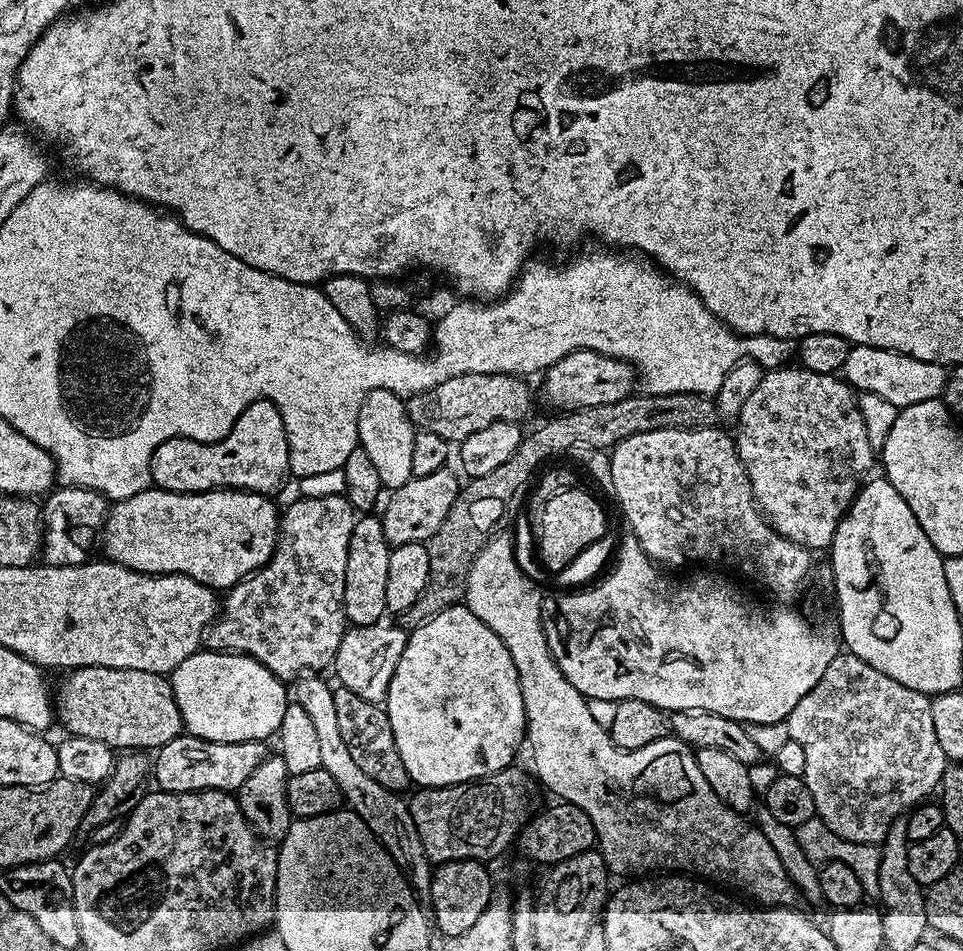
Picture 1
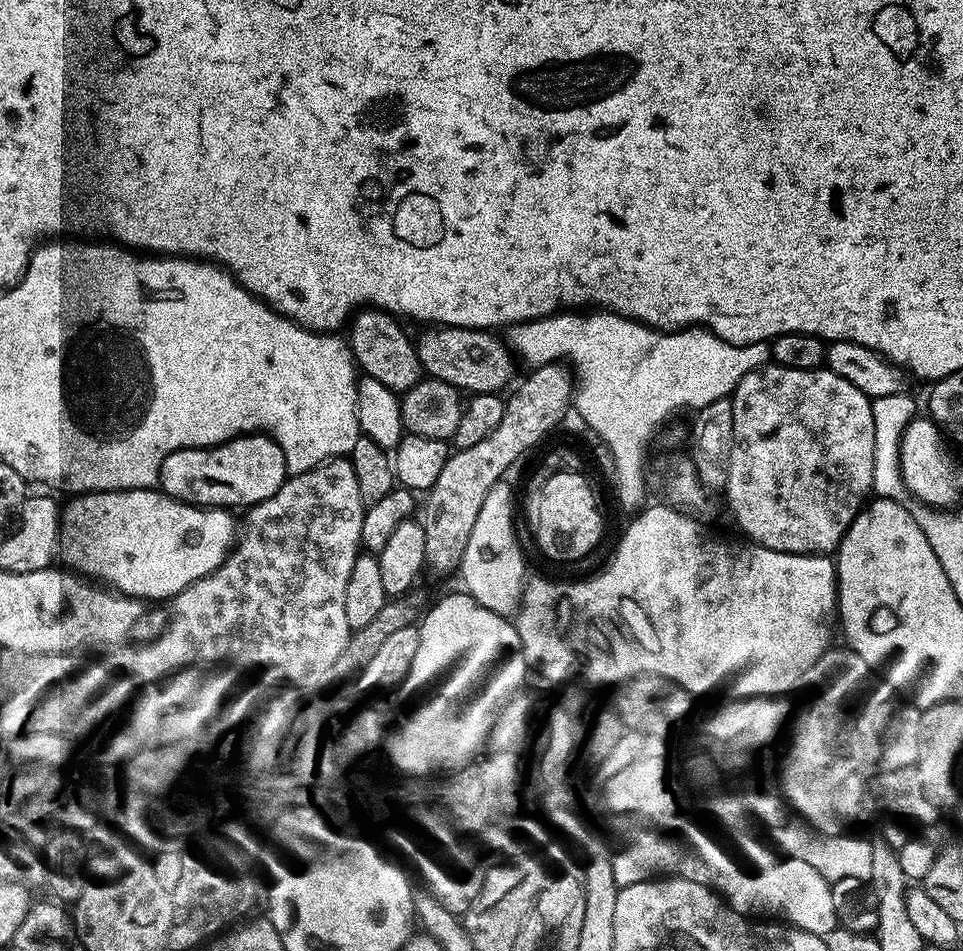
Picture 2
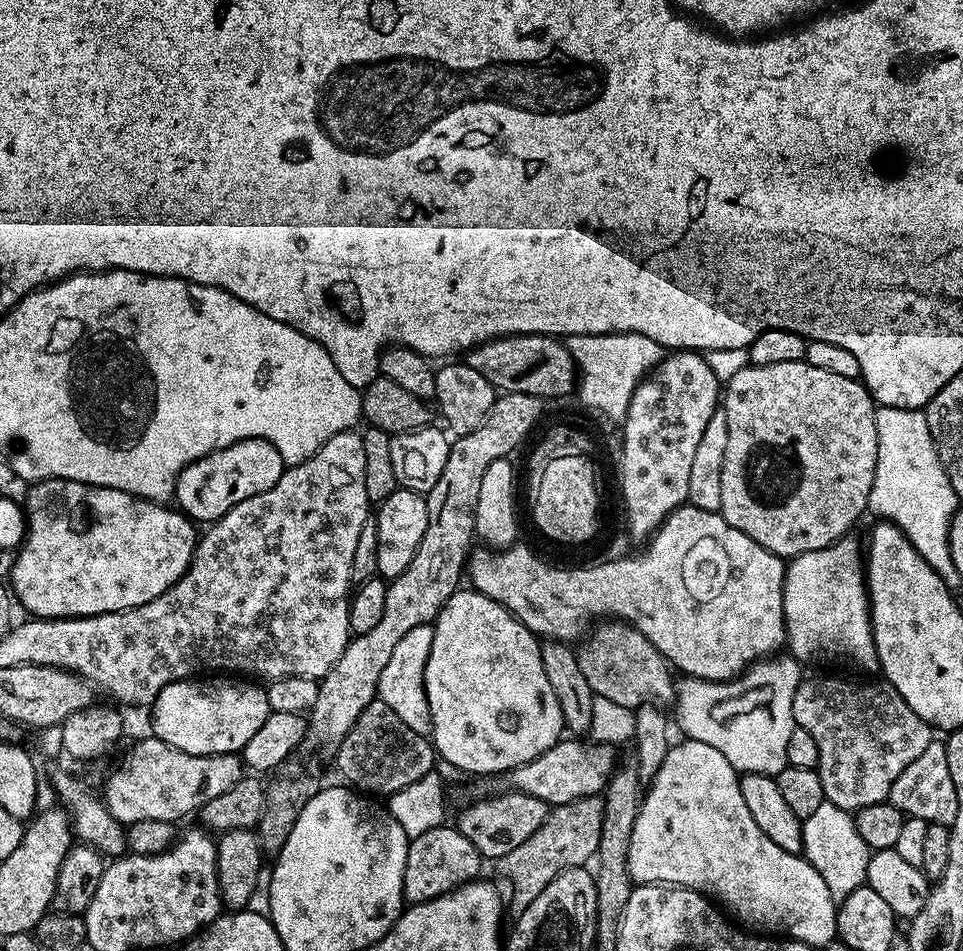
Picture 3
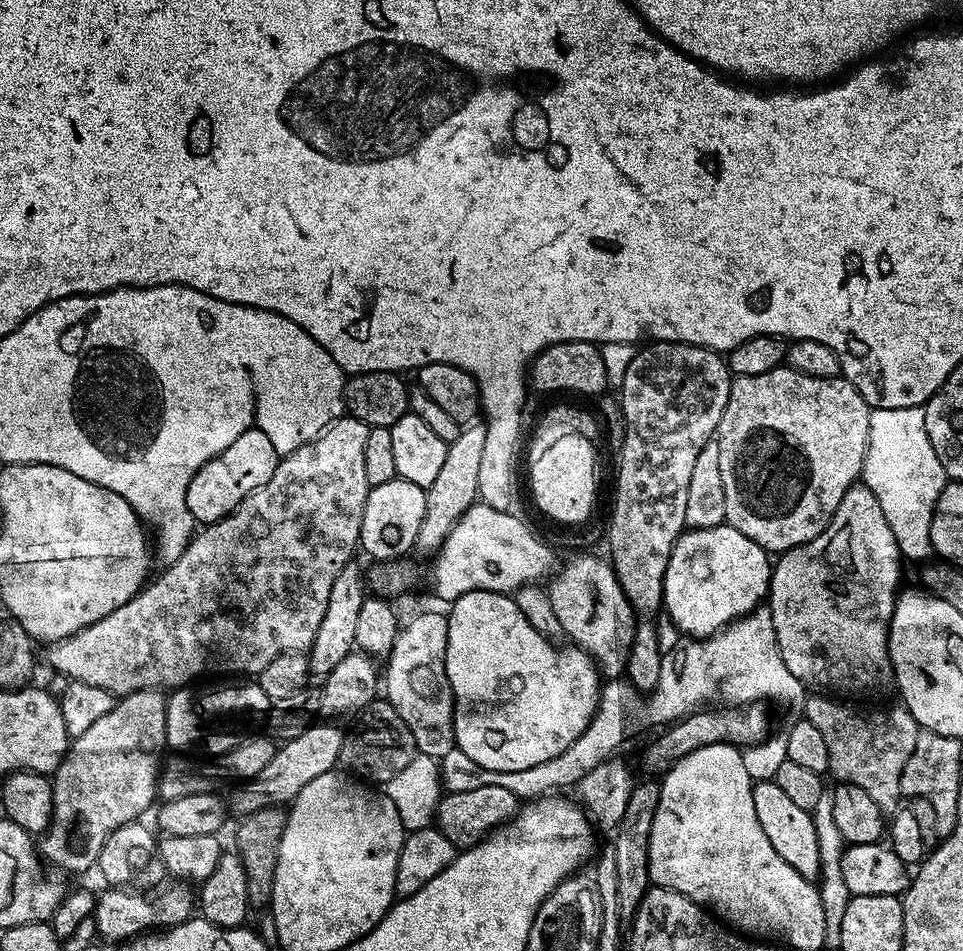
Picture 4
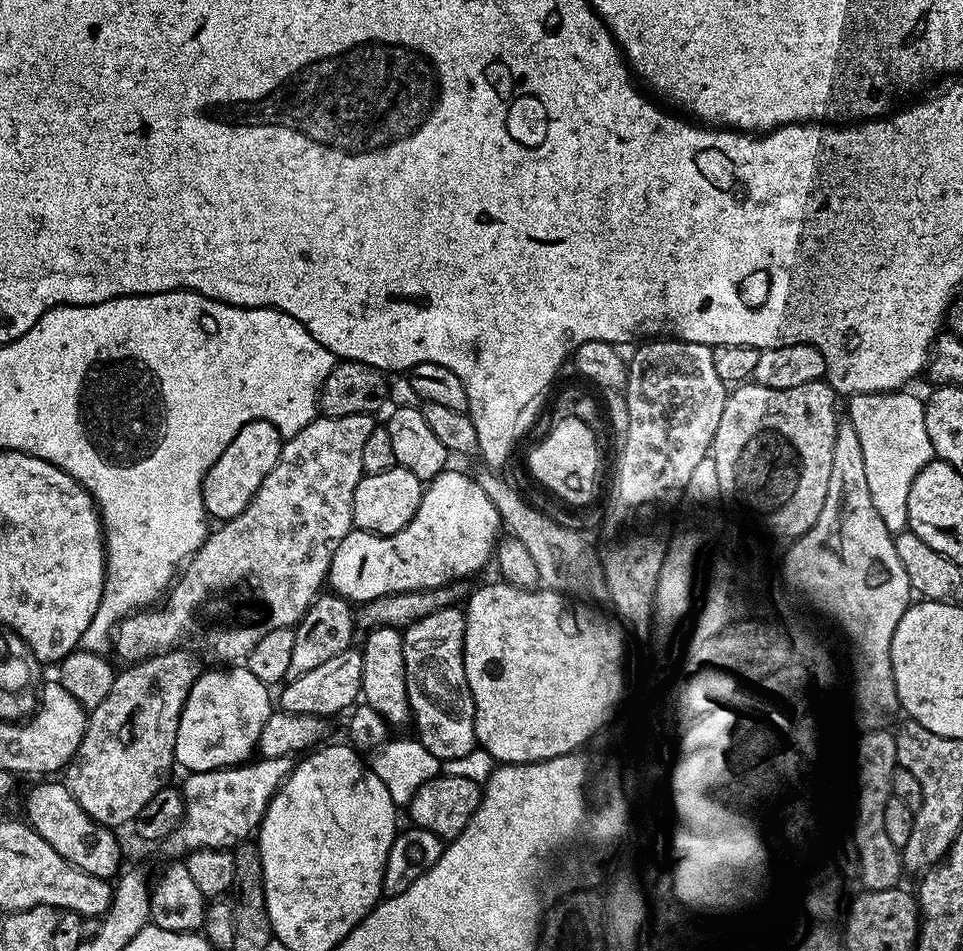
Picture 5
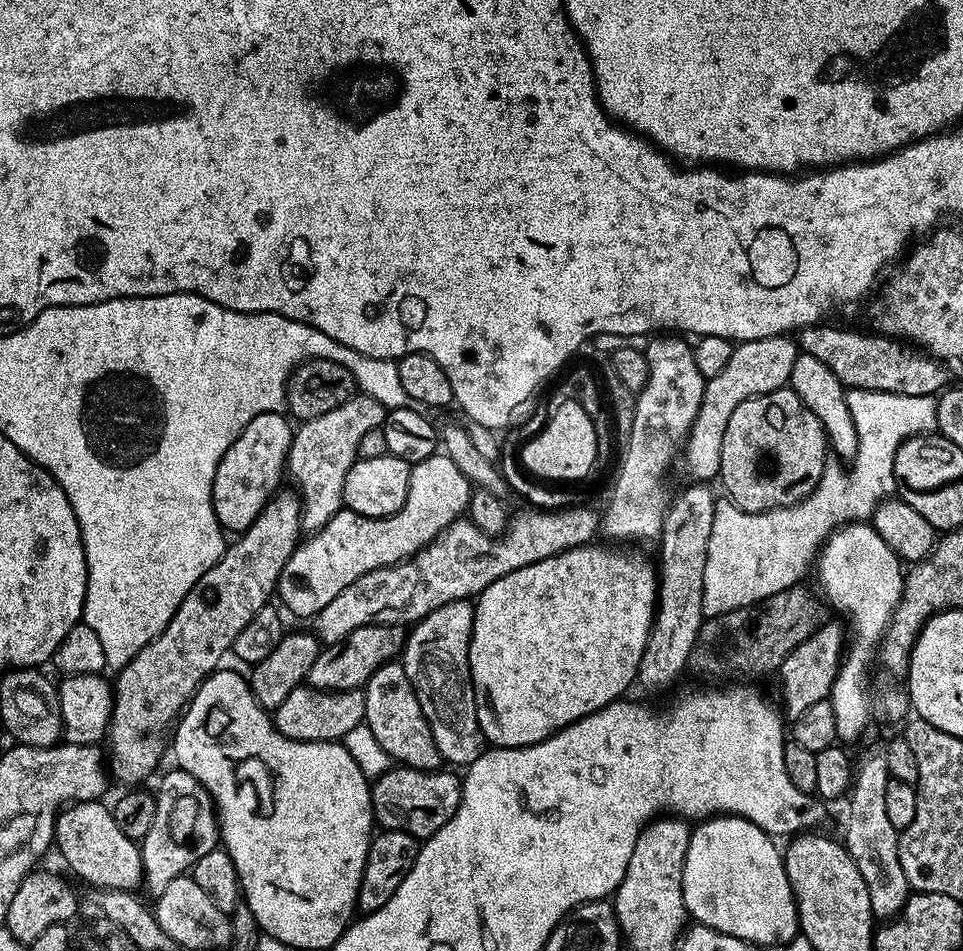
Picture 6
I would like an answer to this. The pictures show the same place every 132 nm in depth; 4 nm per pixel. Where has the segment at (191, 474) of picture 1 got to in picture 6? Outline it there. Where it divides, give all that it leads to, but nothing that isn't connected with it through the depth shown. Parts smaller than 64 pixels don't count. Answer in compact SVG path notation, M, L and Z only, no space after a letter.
M278 412L258 414L258 418L249 422L228 447L222 462L218 462L212 487L212 505L220 527L229 533L239 534L248 529L281 487L280 475L283 477L286 472L294 431L287 419L287 415Z

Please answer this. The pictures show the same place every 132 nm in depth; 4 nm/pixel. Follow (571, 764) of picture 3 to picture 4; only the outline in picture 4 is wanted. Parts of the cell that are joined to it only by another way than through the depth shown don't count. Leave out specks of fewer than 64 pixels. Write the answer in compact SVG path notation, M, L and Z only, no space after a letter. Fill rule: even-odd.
M763 703L747 705L743 710L736 706L720 706L715 710L701 710L685 716L683 720L669 723L661 736L656 736L644 748L640 756L640 764L647 775L652 778L663 777L675 764L682 762L686 754L694 754L694 750L702 750L702 746L711 744L734 744L751 746L761 744L770 735L768 729L768 712ZM717 711L717 712L712 712Z

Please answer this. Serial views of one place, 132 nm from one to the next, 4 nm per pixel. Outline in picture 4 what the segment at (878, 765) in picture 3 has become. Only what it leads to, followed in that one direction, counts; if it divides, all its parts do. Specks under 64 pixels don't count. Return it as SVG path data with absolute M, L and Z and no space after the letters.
M828 694L809 695L803 704L803 719L814 722L826 741L826 750L830 754L828 772L836 775L839 783L853 784L858 786L858 790L866 790L885 814L901 807L902 770L906 770L906 762L910 762L910 754L914 754L914 742L918 742L918 734L922 730L907 708L872 706L867 712L864 709L867 707L851 708L848 705L851 703L841 702Z

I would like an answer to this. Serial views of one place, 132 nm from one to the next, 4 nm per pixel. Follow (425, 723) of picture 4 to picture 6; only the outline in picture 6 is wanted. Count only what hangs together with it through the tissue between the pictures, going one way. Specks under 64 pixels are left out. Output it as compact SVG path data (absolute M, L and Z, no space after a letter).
M471 599L455 600L446 606L438 606L438 610L416 621L407 633L402 653L406 678L410 678L414 686L422 714L426 714L441 761L448 763L449 760L461 766L472 764L486 750L468 661L475 613Z

